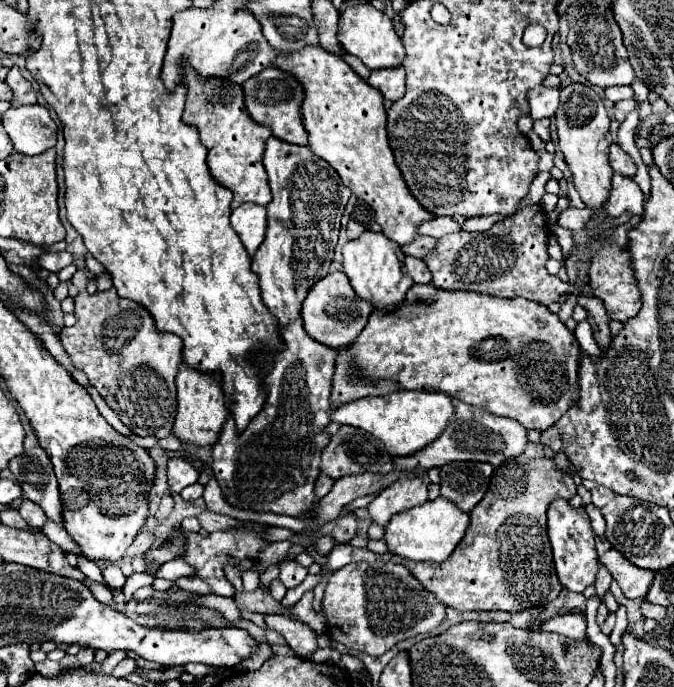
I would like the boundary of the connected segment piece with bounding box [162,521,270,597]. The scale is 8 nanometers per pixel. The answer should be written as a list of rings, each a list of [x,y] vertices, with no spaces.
[[[240,521],[240,527],[232,527],[226,531],[216,531],[210,533],[208,537],[202,537],[200,533],[188,533],[182,527],[176,527],[170,537],[162,543],[162,549],[170,549],[176,535],[184,535],[184,551],[178,555],[178,559],[190,563],[196,571],[196,577],[200,577],[202,581],[206,581],[212,587],[212,593],[216,595],[224,595],[224,597],[234,597],[234,585],[226,579],[224,575],[224,567],[230,565],[230,561],[258,561],[258,555],[262,549],[266,549],[270,543],[264,539],[264,529],[268,529],[270,525],[262,525],[262,523],[252,523],[252,521]]]

